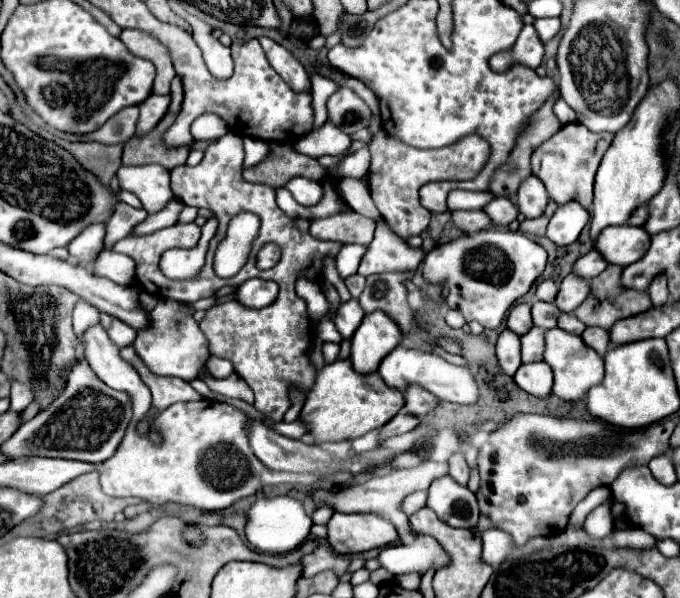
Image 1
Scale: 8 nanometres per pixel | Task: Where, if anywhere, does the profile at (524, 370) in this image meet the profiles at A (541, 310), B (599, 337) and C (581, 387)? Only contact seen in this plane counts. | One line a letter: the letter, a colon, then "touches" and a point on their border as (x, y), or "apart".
A: apart
B: apart
C: touches (552, 373)

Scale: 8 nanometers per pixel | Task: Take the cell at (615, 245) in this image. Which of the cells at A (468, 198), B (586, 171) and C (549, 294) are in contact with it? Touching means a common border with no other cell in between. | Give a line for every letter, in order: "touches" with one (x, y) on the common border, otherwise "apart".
A: apart
B: apart
C: apart

